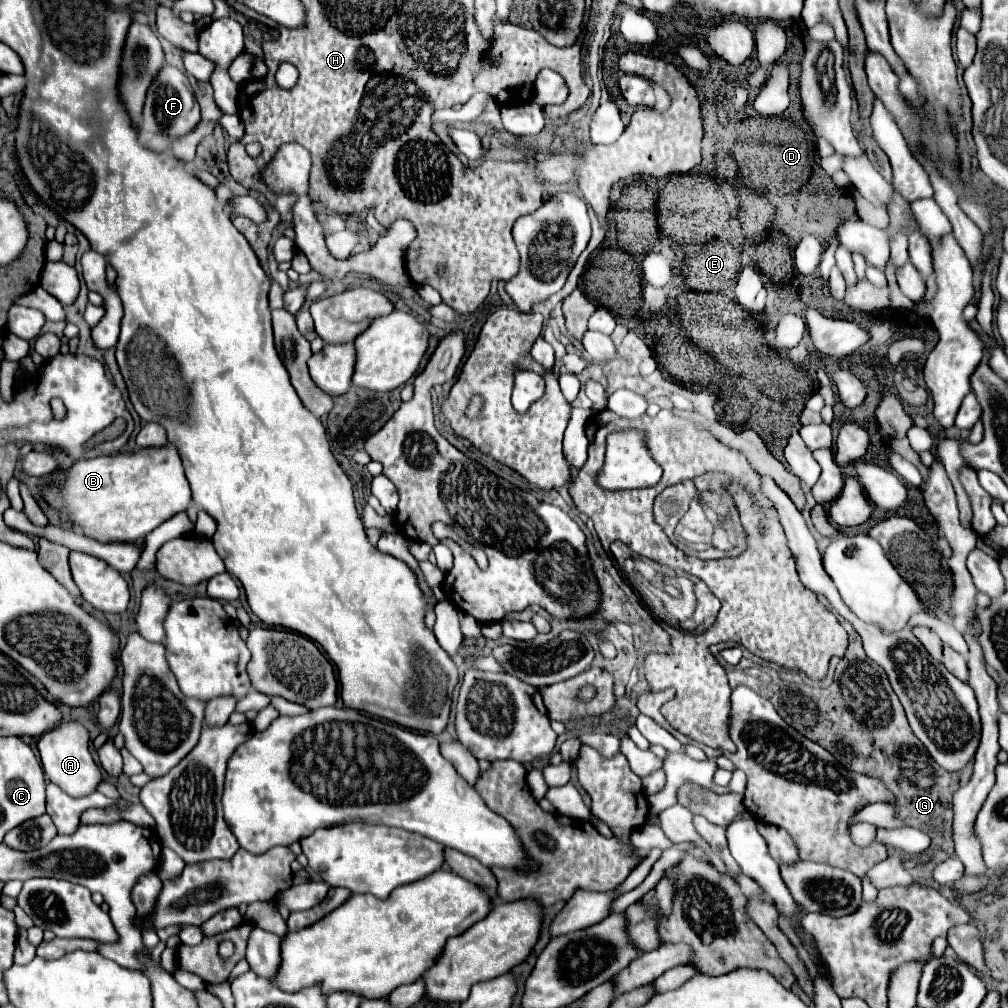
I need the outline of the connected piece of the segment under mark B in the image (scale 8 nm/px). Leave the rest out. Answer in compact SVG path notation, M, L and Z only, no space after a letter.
M173 444L139 448L133 452L117 452L91 460L75 462L63 476L57 488L43 488L45 500L69 516L69 522L83 530L89 538L99 542L137 542L143 540L151 530L169 520L171 516L187 510L191 504L191 488L183 472L181 458Z

